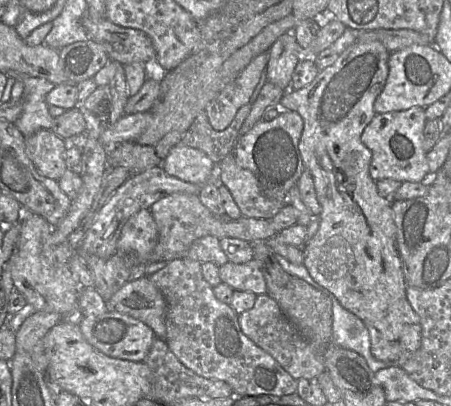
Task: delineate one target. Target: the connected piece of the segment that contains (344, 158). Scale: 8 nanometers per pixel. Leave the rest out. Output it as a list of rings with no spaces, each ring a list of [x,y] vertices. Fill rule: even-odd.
[[[356,41],[339,54],[332,65],[319,71],[309,85],[299,90],[287,90],[279,107],[297,112],[304,121],[299,151],[305,168],[313,177],[321,205],[319,228],[303,246],[303,265],[317,284],[331,292],[346,310],[365,324],[370,334],[372,355],[401,367],[420,346],[421,323],[406,296],[407,284],[397,249],[392,202],[379,195],[376,181],[369,173],[372,152],[361,141],[363,130],[376,115],[374,102],[388,76],[390,53],[379,41]]]

